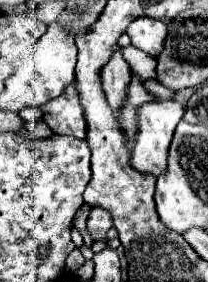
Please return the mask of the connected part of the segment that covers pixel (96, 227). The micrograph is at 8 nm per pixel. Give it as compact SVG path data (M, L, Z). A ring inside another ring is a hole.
M93 207L87 217L87 231L89 231L91 239L93 241L107 241L107 231L111 227L113 227L111 215L101 207Z

